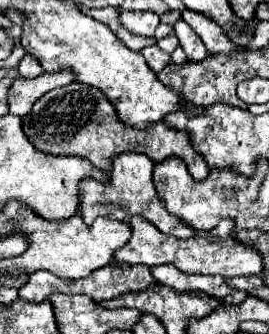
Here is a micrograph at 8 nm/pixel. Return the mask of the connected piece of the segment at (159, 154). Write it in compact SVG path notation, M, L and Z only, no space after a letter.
M77 81L67 87L53 89L33 105L33 113L23 119L23 131L35 149L49 155L77 155L93 163L93 167L109 173L113 169L113 157L125 151L145 153L151 161L161 163L167 157L179 157L187 163L187 169L195 181L203 181L209 175L205 159L193 151L189 135L171 125L157 123L147 129L131 129L119 117L107 97L89 85Z

